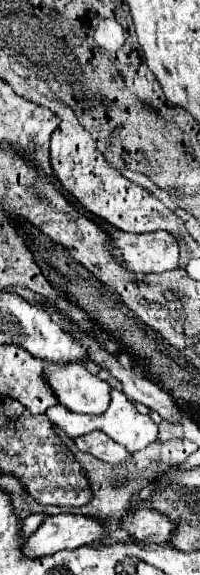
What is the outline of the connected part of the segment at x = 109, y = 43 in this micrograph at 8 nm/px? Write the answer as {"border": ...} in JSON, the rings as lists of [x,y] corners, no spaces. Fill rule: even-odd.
{"border":[[[101,22],[95,28],[97,46],[107,52],[117,52],[125,44],[125,32],[119,22]]]}

